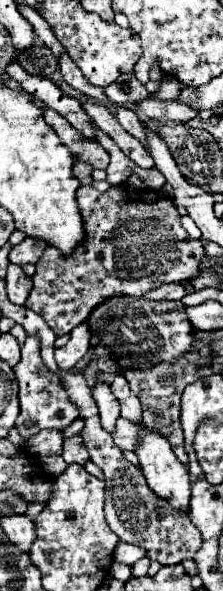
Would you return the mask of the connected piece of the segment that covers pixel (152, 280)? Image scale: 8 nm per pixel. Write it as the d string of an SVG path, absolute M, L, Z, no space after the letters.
M80 186L76 202L84 222L84 240L68 256L46 246L32 276L34 288L26 300L26 306L38 312L56 336L64 336L82 324L102 298L118 294L140 298L162 284L186 282L198 274L198 264L204 258L202 240L186 234L172 198L162 190L114 186L108 192L98 192L92 186Z

